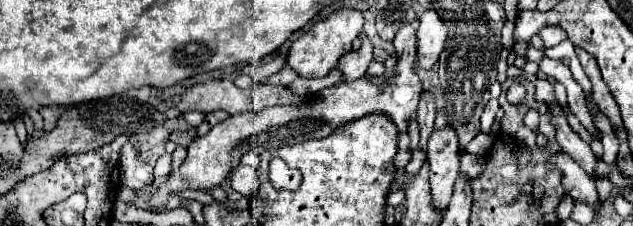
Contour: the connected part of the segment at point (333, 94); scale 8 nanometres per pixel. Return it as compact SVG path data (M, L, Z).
M407 24L399 28L395 34L393 46L397 50L397 68L395 74L389 78L385 86L375 86L365 78L354 81L342 81L337 86L325 88L319 92L319 98L309 108L291 108L291 106L273 106L261 112L245 112L229 116L225 122L215 124L209 134L195 138L189 144L187 158L183 160L177 174L171 174L168 180L159 188L154 198L167 197L170 192L183 192L183 190L211 190L221 186L221 182L229 176L229 172L241 162L245 150L271 150L285 144L299 144L301 140L325 138L341 124L365 116L369 112L383 112L387 114L399 132L407 130L407 122L417 116L417 102L423 92L421 80L413 70L415 56L415 24Z

